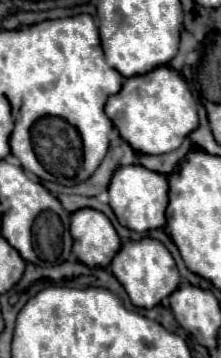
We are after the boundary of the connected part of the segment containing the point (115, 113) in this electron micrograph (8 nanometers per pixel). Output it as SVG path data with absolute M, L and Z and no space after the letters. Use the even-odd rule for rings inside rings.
M169 65L155 67L149 73L125 79L121 91L107 99L105 113L119 129L121 137L137 153L149 153L149 155L161 155L177 149L183 143L185 135L189 135L199 125L193 95L185 79Z

